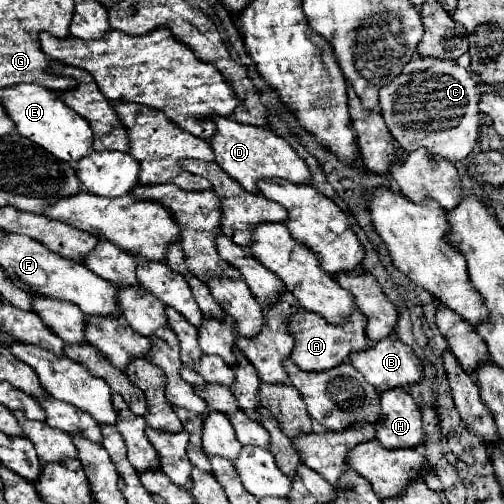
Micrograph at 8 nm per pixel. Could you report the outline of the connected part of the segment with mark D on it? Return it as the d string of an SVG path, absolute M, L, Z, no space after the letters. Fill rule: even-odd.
M218 115L212 121L216 125L216 131L208 139L208 143L216 155L216 163L234 181L238 181L248 193L258 193L256 183L260 179L278 177L278 179L286 179L292 183L308 183L310 171L308 171L306 163L294 153L294 149L282 137L274 135L270 129L242 125L242 123L234 121L232 117L218 117Z

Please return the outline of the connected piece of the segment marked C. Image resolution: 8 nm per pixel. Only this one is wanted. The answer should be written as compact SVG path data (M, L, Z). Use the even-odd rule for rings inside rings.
M414 55L402 75L380 89L380 113L392 133L406 153L420 147L428 153L448 159L450 163L464 161L476 141L480 127L478 101L482 95L480 79L462 69L456 61L430 59Z

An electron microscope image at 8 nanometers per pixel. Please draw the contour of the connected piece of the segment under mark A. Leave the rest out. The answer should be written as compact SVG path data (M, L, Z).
M298 311L288 319L288 331L294 335L294 349L290 359L304 371L326 371L332 369L340 363L348 363L348 355L352 351L362 351L370 345L366 337L366 317L360 311L354 311L342 325L330 325L326 323L320 315L308 313L308 311Z

